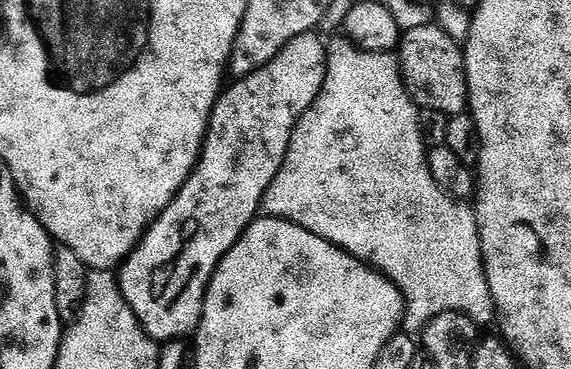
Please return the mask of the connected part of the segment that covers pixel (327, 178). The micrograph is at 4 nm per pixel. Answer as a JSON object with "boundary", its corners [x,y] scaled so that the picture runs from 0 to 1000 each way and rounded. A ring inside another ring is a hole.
{"boundary":[[[611,106],[597,108],[576,114],[571,136],[567,236],[557,266],[546,279],[546,290],[539,290],[539,301],[532,301],[532,312],[518,333],[518,344],[511,355],[511,377],[504,388],[504,409],[497,420],[497,442],[462,528],[457,575],[468,588],[489,588],[518,604],[525,615],[546,626],[546,637],[560,637],[560,648],[574,648],[574,659],[595,669],[604,686],[616,688],[637,715],[650,718],[664,740],[671,740],[695,783],[704,789],[704,805],[711,813],[709,900],[720,908],[730,905],[746,889],[748,875],[758,859],[772,848],[809,848],[820,864],[827,864],[832,881],[849,886],[858,867],[862,873],[867,867],[869,829],[862,810],[862,789],[855,778],[851,715],[844,707],[844,661],[841,659],[835,583],[818,547],[786,534],[771,507],[771,496],[764,496],[764,485],[757,485],[757,463],[750,453],[746,428],[750,396],[746,379],[739,374],[739,347],[732,331],[736,298],[711,244],[711,220],[704,209],[704,184],[697,176],[695,152],[690,144],[653,144],[643,133],[629,133]]]}

